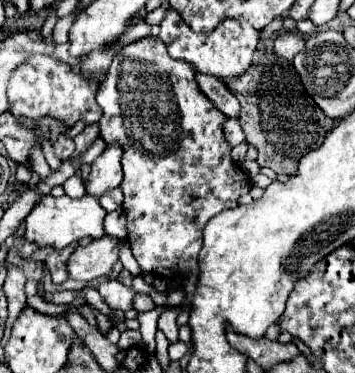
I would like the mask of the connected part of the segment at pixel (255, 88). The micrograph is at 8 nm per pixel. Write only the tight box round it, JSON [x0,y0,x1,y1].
[225,54,333,176]

